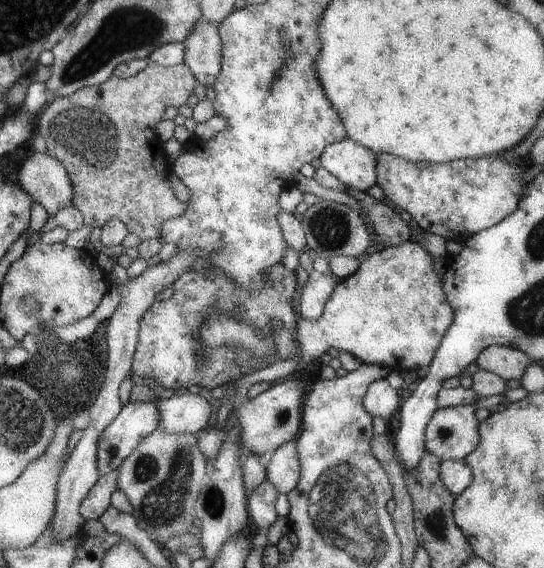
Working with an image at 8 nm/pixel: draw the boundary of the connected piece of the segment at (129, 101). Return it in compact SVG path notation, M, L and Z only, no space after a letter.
M147 62L140 72L130 78L110 75L100 84L82 87L68 96L54 97L43 107L38 120L35 120L34 133L44 139L45 153L56 158L66 170L72 183L72 203L79 209L86 226L97 231L110 218L118 218L125 224L127 232L134 234L138 240L154 239L160 237L164 220L184 212L184 204L176 199L168 180L171 162L168 157L160 162L156 154L156 147L160 150L164 140L155 134L155 124L163 118L168 106L185 105L188 97L194 94L196 83L184 63L163 67Z

